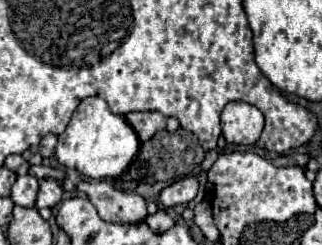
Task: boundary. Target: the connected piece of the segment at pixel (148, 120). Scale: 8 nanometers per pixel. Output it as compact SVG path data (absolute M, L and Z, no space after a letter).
M151 111L151 113L127 113L125 119L131 123L131 127L135 129L135 133L139 135L141 141L147 141L155 133L163 131L165 121L167 121L167 117L157 113L157 111Z

